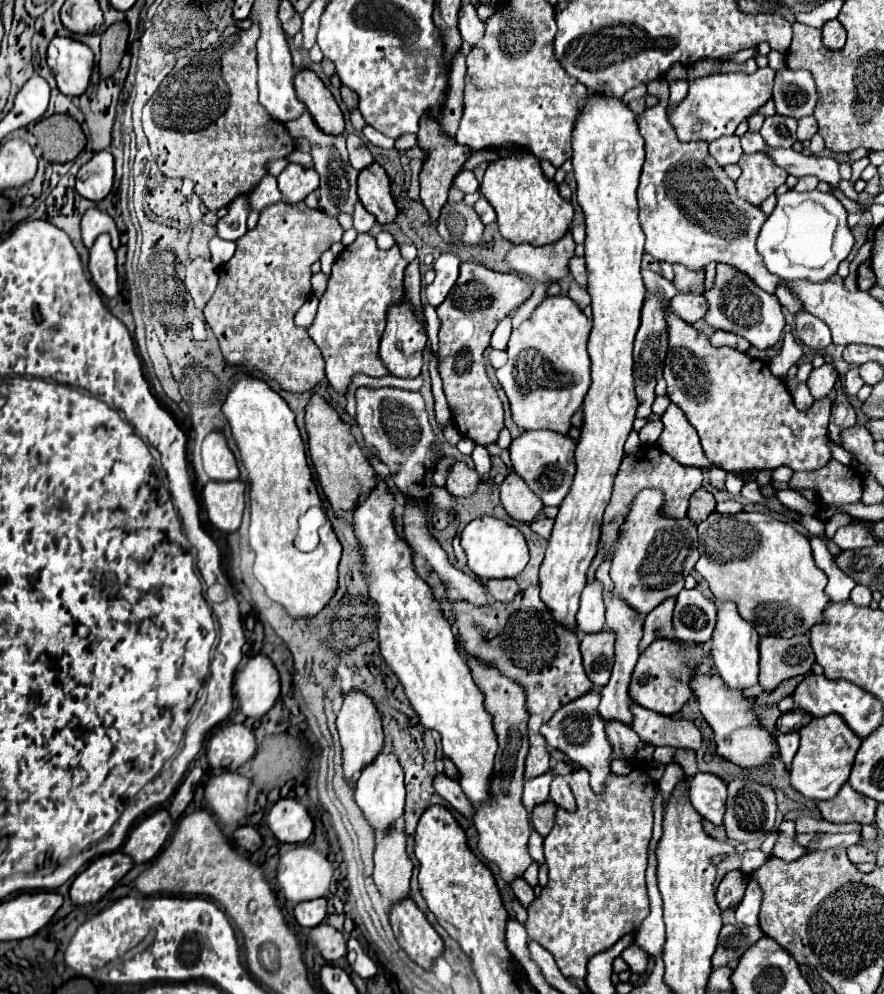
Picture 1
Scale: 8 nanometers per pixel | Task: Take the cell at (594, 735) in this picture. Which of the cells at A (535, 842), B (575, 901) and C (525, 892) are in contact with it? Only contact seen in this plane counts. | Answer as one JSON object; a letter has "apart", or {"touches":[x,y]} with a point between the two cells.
{"A":"apart","B":{"touches":[589,780]},"C":"apart"}

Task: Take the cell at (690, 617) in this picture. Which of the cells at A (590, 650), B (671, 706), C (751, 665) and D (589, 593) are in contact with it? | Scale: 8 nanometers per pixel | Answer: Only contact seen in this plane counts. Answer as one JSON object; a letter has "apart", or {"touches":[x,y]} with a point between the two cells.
{"A":"apart","B":{"touches":[690,642]},"C":{"touches":[715,624]},"D":"apart"}

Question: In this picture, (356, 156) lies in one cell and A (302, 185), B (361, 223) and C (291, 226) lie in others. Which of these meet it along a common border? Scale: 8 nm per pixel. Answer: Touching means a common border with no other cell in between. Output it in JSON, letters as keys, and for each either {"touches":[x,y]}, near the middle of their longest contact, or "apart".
{"A":"apart","B":"apart","C":"apart"}

